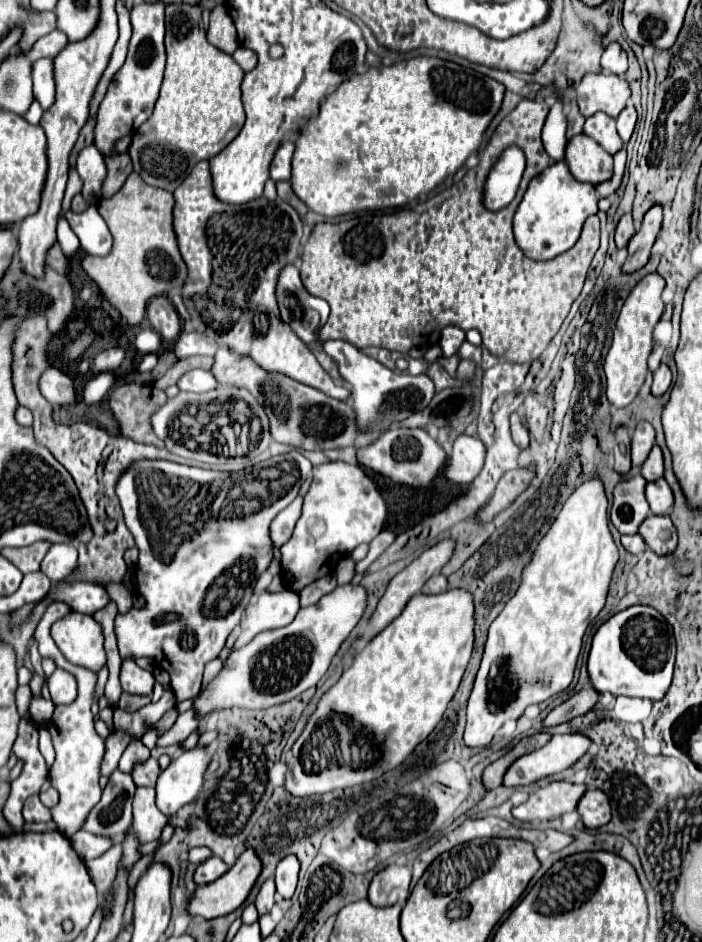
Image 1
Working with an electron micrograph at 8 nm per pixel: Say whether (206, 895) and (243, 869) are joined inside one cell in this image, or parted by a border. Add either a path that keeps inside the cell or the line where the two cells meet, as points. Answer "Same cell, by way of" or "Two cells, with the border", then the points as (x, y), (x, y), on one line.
Same cell, by way of (244, 873)

